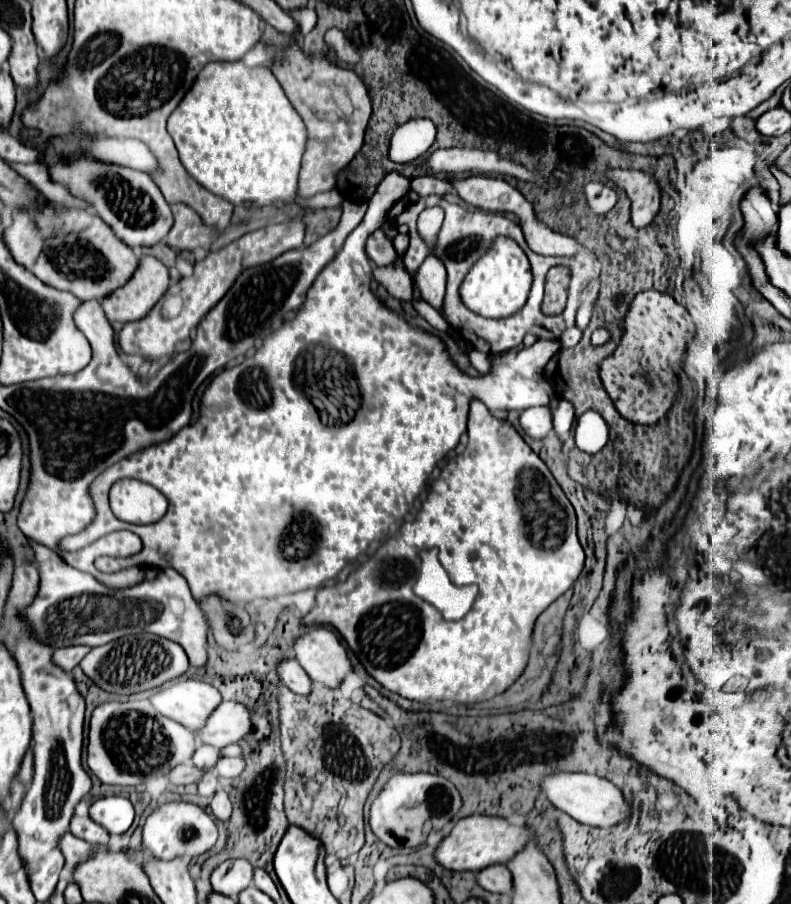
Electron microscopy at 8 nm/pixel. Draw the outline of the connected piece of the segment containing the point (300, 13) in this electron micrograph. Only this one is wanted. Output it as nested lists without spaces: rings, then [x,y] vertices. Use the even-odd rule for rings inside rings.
[[[310,5],[290,11],[290,15],[292,15],[292,19],[296,19],[296,25],[300,27],[300,37],[304,37],[316,25],[316,11]]]

